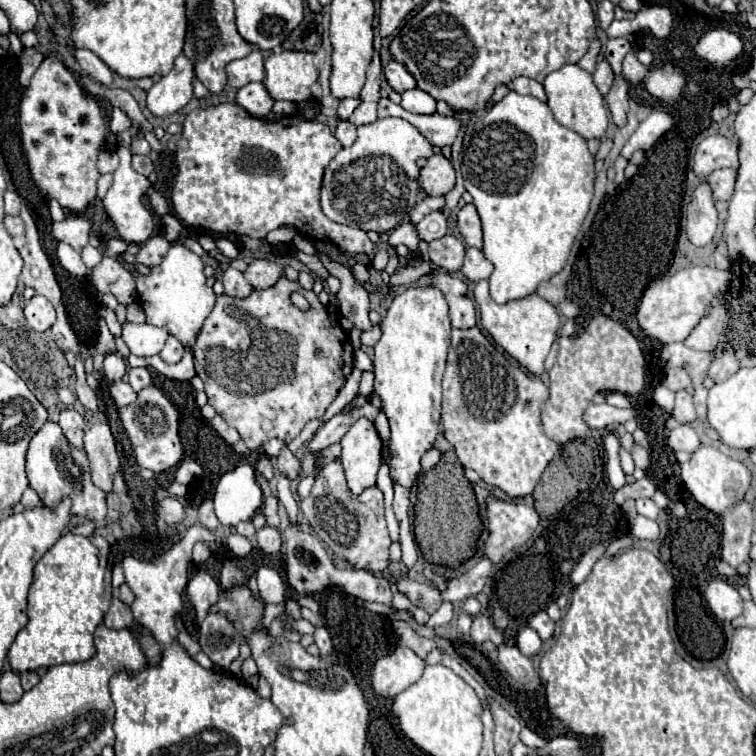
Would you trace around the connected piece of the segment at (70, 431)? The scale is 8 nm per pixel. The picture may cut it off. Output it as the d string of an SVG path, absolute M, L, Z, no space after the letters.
M62 410L58 420L64 436L74 448L82 448L82 436L84 436L84 418L76 410Z

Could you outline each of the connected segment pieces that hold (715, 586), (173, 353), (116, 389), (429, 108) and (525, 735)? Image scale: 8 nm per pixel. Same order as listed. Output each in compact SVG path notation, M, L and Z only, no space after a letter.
M712 580L704 592L704 598L714 616L720 618L718 620L732 622L742 614L742 598L738 590L724 580Z
M168 336L166 346L160 352L160 358L168 364L176 364L176 362L182 360L182 354L184 354L184 346L180 344L180 340L174 338L174 336Z
M126 380L112 382L110 384L110 394L112 394L118 408L124 408L124 406L128 406L128 404L132 404L136 400L136 392L132 390L132 386Z
M410 90L404 96L404 106L410 108L412 114L434 114L436 112L436 100L432 96L428 96L426 92L420 90Z
M522 728L522 732L520 732L520 740L526 744L526 746L530 746L530 748L544 748L544 744L546 744L546 740L544 738L540 738L536 732L532 732L530 728Z

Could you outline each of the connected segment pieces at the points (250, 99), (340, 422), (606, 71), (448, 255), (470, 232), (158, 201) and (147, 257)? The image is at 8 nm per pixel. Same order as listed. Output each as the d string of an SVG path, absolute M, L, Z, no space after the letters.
M252 82L252 84L246 84L244 88L240 88L238 94L236 94L236 102L248 114L252 114L256 118L266 116L272 110L272 106L274 106L272 96L268 94L268 90L264 88L262 82Z
M366 404L362 408L354 408L350 412L340 412L340 414L332 416L328 422L324 422L324 426L318 428L314 438L308 442L306 454L316 454L316 452L324 450L326 446L338 442L356 419L365 417L369 420L375 420L376 414L378 414L378 408L374 408L372 404Z
M606 60L598 62L598 66L596 66L596 70L594 70L594 84L598 86L598 90L600 90L602 96L608 94L610 86L612 86L612 80L614 80L614 74L612 74L610 64L608 64Z
M444 236L440 240L432 240L428 246L430 246L428 248L430 250L430 260L436 266L440 266L448 272L458 272L462 268L466 246L458 238Z
M466 204L458 212L458 230L466 242L466 246L474 246L482 250L482 228L480 228L480 216L474 208L474 204Z
M148 190L148 198L150 198L150 202L152 202L152 208L154 208L160 216L164 216L164 214L168 212L168 202L166 202L156 190Z
M154 236L142 244L142 250L138 256L134 256L134 260L144 266L156 266L164 260L168 248L170 248L170 244L164 236Z

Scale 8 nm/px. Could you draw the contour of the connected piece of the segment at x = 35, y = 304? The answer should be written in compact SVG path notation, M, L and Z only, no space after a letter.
M34 296L32 300L28 300L24 314L28 328L36 332L46 332L56 322L56 310L44 296Z

